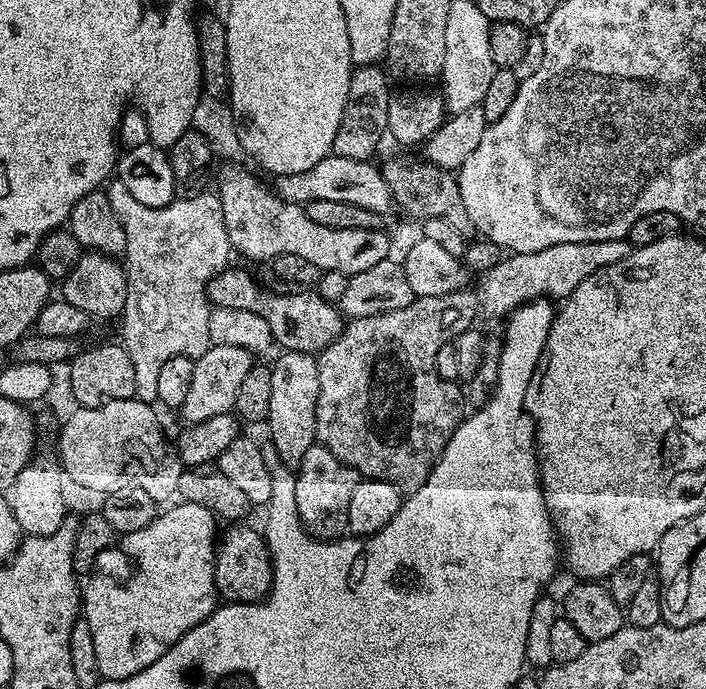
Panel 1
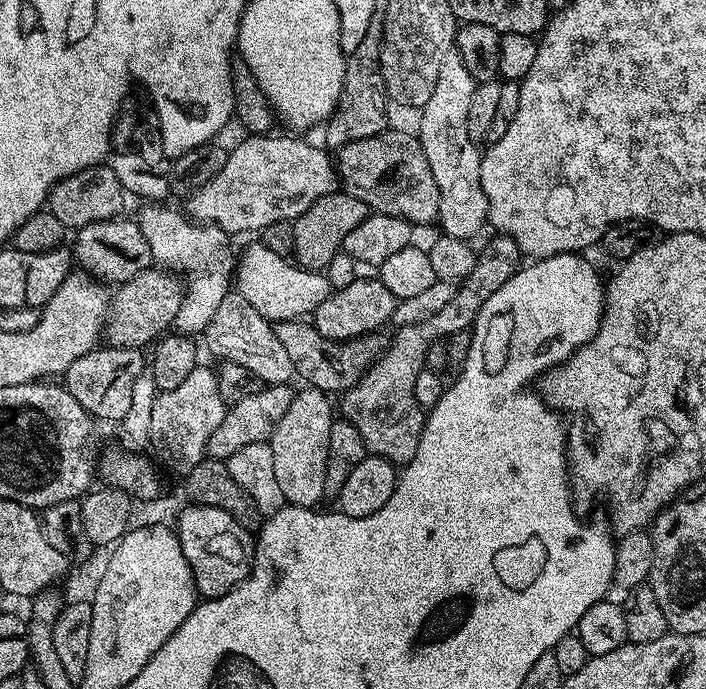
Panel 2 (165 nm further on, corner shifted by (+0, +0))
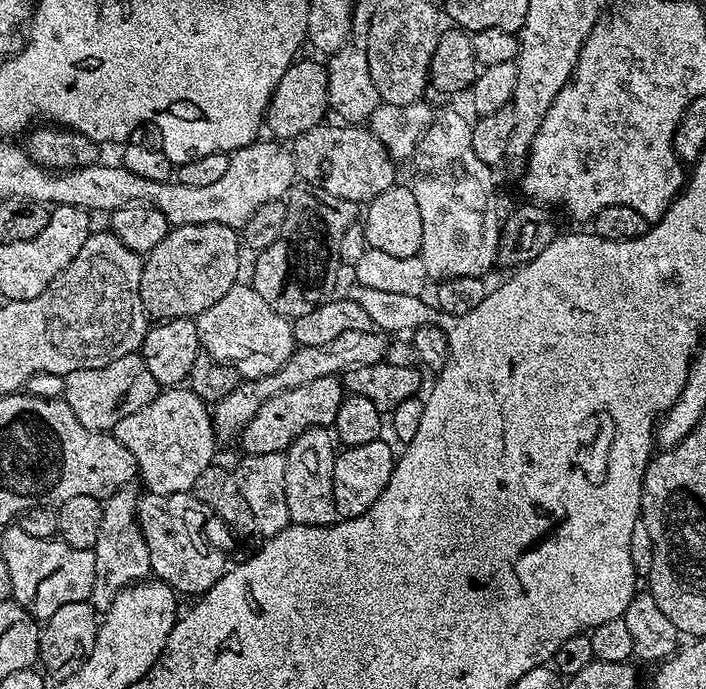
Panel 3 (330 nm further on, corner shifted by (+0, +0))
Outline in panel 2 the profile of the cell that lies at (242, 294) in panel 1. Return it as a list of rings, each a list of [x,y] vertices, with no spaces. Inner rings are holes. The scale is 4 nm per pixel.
[[[303,319],[277,320],[274,327],[278,342],[282,342],[286,354],[290,354],[293,373],[301,376],[305,385],[321,388],[329,394],[342,394],[354,387],[386,347],[385,337],[380,337],[380,334],[355,336],[352,340],[331,340],[318,334],[315,324]]]

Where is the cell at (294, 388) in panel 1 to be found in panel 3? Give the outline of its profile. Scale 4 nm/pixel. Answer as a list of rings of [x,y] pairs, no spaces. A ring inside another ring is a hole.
[[[307,428],[294,438],[286,453],[286,510],[290,510],[291,523],[302,526],[336,523],[334,462],[337,455],[338,444],[328,428]]]

